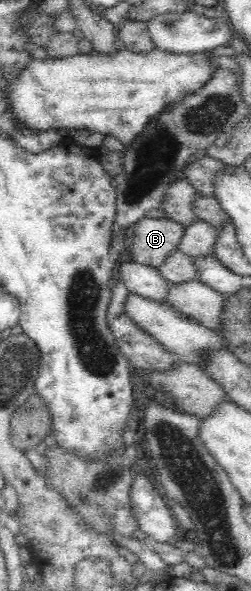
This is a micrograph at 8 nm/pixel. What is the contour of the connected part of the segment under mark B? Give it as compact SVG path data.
M141 218L134 225L134 234L129 241L129 259L136 263L160 269L174 252L179 250L180 242L182 242L182 236L184 236L185 226L176 222L175 220L168 219L156 219L156 218Z

